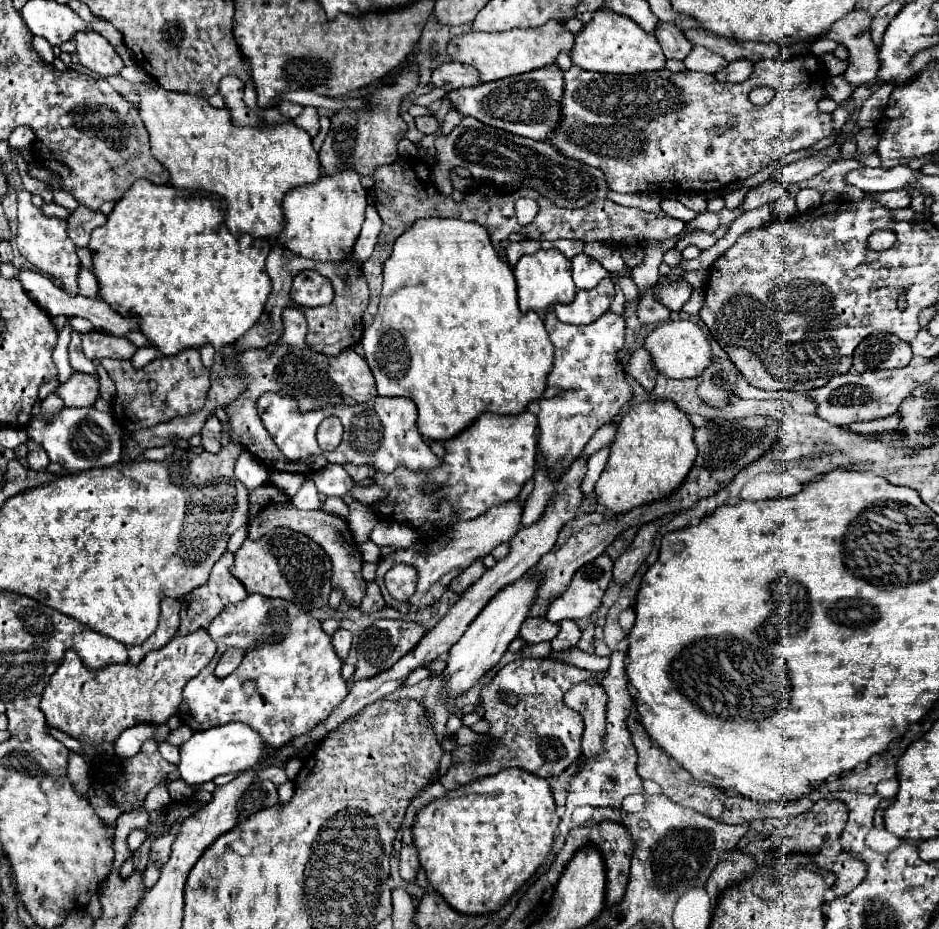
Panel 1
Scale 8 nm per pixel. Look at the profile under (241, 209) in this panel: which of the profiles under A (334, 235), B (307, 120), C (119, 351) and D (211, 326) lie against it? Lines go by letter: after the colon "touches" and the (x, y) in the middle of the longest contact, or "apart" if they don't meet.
A: touches (284, 196)
B: touches (303, 129)
C: apart
D: touches (224, 212)

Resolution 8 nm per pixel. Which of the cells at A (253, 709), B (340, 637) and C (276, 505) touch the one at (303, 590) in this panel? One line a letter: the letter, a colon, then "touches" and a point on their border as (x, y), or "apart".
A: touches (280, 598)
B: apart
C: touches (307, 536)

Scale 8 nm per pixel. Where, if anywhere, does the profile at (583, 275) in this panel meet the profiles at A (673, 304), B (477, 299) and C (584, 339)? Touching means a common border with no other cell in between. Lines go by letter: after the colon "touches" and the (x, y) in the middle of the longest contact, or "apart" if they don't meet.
A: apart
B: apart
C: apart

